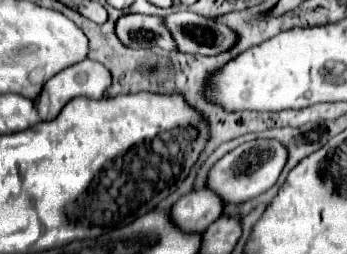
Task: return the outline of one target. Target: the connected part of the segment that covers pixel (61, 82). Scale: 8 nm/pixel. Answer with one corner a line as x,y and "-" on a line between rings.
88,58
72,68
66,68
64,72
58,72
42,89
50,96
48,118
56,118
58,112
66,106
66,102
70,102
76,96
100,100
110,84
112,84
110,72
100,62

